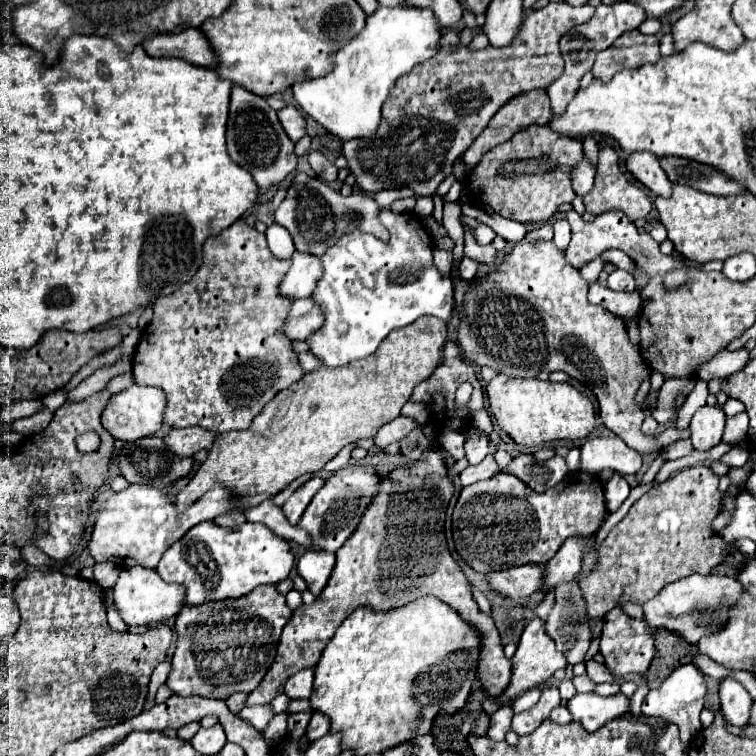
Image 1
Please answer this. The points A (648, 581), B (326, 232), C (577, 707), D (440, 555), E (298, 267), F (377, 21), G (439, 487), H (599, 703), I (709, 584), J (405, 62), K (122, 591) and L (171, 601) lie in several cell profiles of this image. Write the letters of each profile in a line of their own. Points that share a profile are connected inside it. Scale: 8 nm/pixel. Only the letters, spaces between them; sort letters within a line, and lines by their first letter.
A
B
C H
D G
E
F J
I
K L

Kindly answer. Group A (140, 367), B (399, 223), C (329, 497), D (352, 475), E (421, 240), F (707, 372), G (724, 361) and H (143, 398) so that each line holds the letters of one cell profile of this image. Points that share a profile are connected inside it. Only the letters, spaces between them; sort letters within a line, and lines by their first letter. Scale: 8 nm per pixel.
A
B E
C D
F G
H

